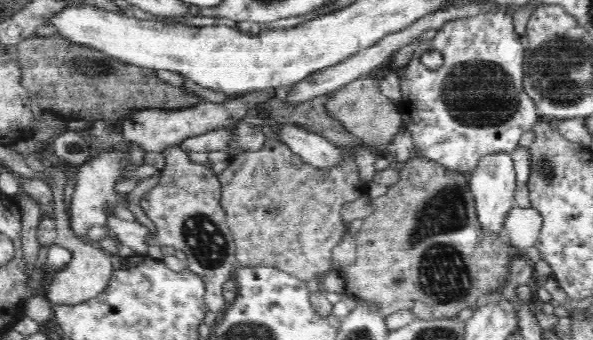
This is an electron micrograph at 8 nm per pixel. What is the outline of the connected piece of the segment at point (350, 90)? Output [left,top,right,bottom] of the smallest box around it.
[325,62,403,150]

